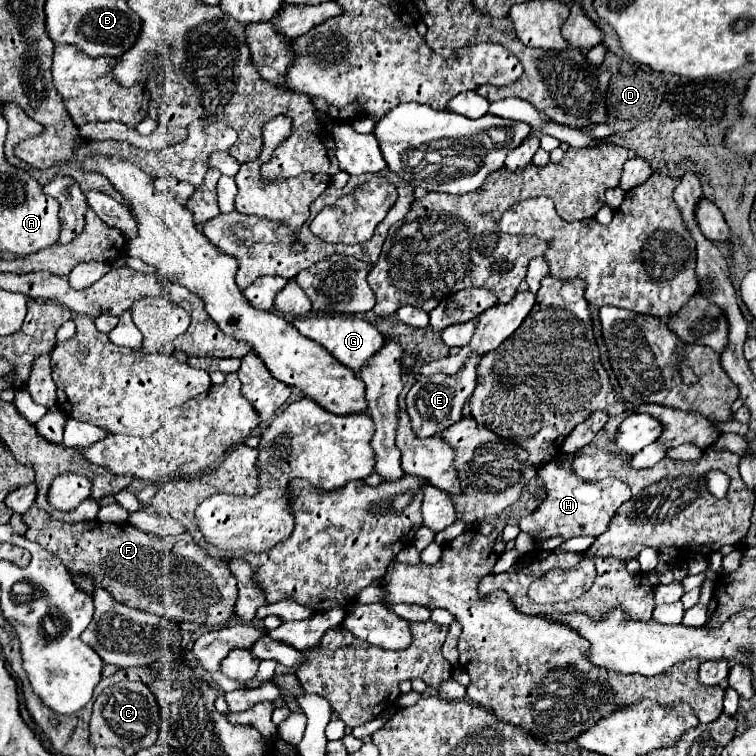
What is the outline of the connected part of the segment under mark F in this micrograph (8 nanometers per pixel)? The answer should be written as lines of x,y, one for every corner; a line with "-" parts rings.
36,504
22,516
22,520
28,524
28,540
38,542
58,556
70,574
86,574
94,580
94,586
108,588
114,600
126,606
152,612
174,622
208,624
210,628
220,628
234,618
234,606
238,600
236,578
228,570
226,562
208,556
188,534
160,538
140,532
126,522
100,524
94,520
70,524
54,520

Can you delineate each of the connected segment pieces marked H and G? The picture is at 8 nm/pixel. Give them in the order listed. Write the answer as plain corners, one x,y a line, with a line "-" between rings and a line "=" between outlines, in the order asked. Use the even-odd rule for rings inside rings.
549,462
544,468
538,469
538,477
543,480
546,486
546,498
542,504
528,516
524,516
518,524
522,532
528,532
534,536
536,542
548,540
552,536
572,538
572,536
600,536
616,510
630,500
630,486
616,478
604,478
600,482
584,482
574,472
570,462
557,464
-
540,469
540,471
539,471
=
336,314
336,316
320,316
320,318
294,318
292,324
302,336
324,346
334,358
338,358
344,366
348,366
356,374
360,374
364,362
384,346
384,336
378,332
378,328
356,316

